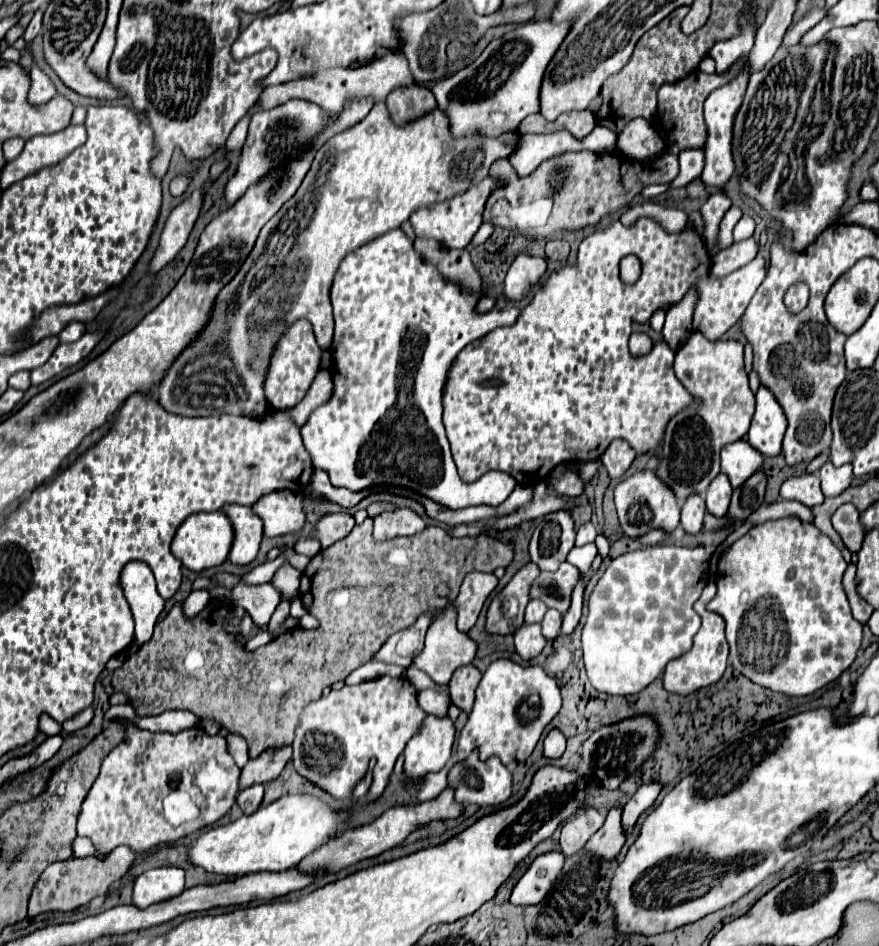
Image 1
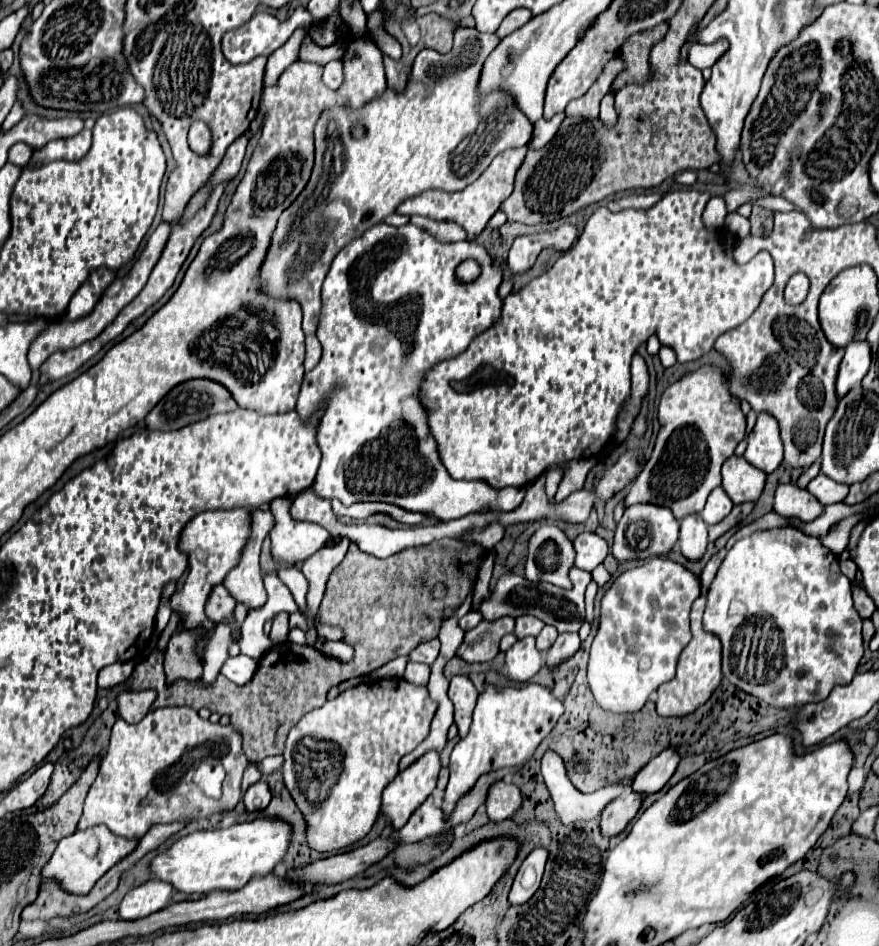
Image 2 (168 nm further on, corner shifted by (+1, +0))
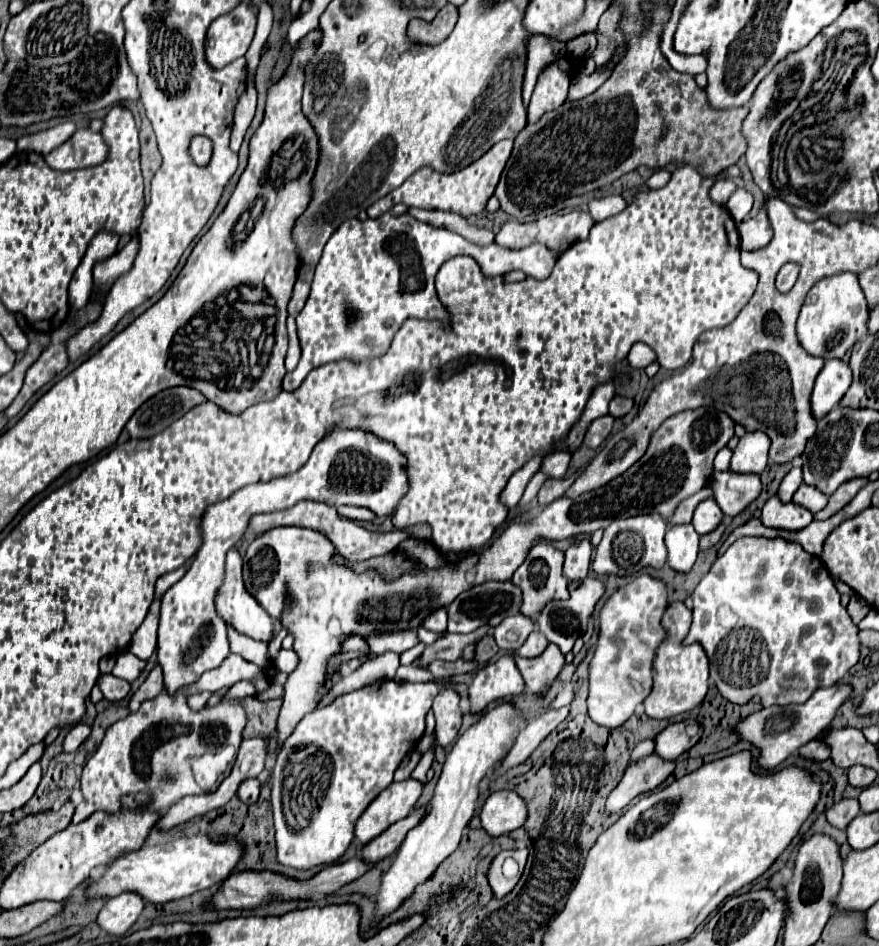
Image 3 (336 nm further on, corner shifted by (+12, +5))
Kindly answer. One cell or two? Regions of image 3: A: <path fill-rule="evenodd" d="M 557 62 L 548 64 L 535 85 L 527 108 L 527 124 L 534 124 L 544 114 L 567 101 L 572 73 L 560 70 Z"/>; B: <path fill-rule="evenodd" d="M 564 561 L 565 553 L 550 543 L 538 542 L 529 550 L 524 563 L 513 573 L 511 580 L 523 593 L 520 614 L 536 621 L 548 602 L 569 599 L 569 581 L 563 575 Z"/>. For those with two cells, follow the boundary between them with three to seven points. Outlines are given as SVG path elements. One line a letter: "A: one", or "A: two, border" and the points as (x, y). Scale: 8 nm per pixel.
A: one
B: one

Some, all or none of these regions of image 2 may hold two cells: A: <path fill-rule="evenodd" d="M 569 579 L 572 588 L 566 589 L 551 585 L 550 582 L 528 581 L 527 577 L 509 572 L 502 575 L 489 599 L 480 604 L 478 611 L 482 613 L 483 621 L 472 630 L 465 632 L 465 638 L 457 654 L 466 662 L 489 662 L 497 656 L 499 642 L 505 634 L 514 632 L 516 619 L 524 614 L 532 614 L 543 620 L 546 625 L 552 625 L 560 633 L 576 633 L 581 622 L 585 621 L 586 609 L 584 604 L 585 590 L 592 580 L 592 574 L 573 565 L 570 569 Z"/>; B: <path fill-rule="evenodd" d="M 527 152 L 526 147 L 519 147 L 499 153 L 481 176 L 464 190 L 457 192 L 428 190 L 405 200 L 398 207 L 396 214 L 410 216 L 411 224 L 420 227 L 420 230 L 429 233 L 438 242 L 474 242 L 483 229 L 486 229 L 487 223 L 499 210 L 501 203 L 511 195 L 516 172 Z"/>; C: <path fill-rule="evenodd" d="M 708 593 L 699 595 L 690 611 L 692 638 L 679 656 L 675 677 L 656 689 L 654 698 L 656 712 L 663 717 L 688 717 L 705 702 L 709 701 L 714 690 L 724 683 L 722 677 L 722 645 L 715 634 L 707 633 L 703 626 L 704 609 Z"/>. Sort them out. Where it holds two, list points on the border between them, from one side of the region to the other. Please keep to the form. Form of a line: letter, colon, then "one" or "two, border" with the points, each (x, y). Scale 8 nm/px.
A: two, border (516, 618), (503, 614), (494, 620), (483, 619)
B: two, border (410, 216), (417, 214), (437, 221), (453, 221), (465, 232), (466, 240)
C: one

